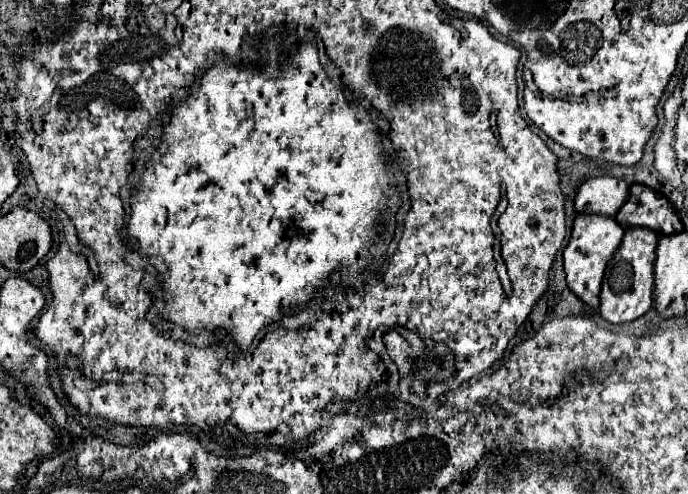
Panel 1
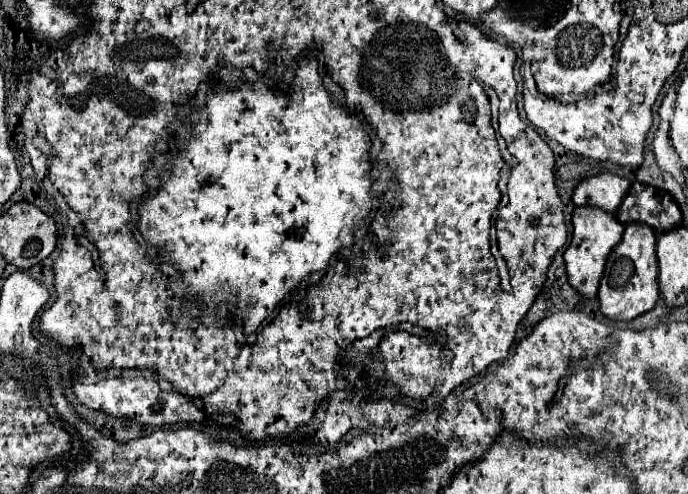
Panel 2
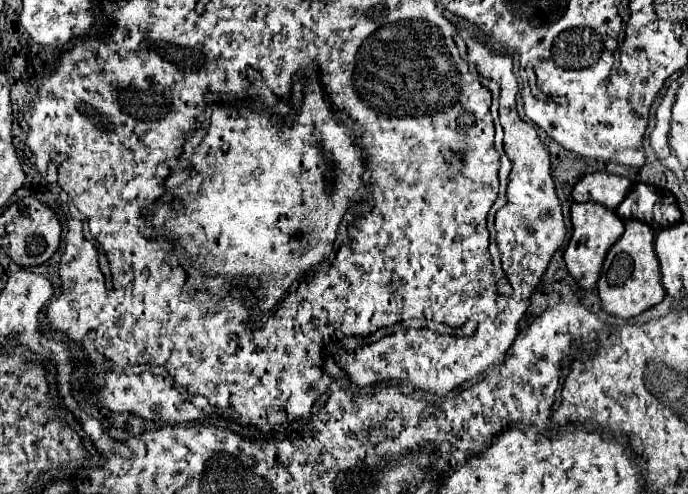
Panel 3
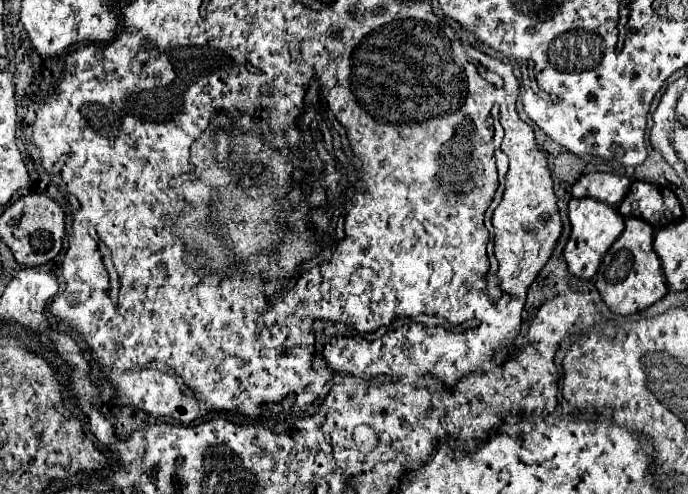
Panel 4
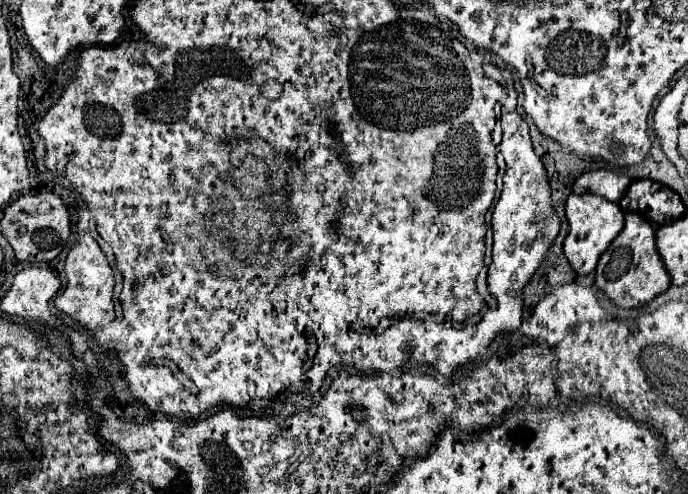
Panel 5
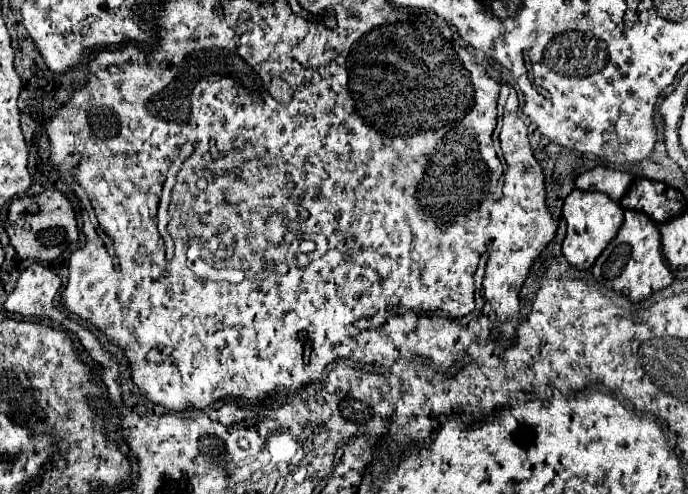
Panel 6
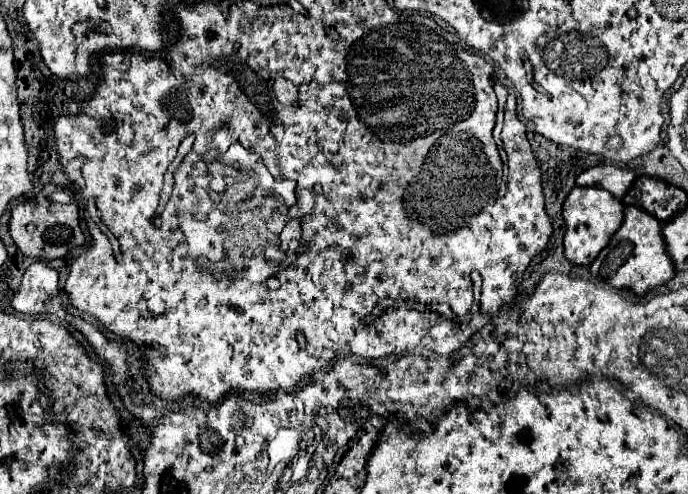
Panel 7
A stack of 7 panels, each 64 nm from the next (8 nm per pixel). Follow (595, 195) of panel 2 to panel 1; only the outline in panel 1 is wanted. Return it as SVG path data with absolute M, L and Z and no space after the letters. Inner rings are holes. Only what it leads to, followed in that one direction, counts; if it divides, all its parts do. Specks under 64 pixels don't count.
M612 176L590 178L578 188L574 206L578 212L616 216L624 200L628 200L628 188L630 186L620 178Z

